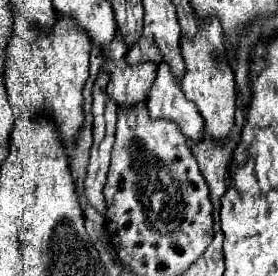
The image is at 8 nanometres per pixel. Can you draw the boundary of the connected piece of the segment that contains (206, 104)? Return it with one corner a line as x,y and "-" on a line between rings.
211,20
209,24
199,24
199,32
193,40
181,40
181,54
187,66
187,72
181,80
181,90
185,98
197,104
205,120
205,132
211,136
215,144
223,144
235,126
235,80
233,70
223,60
213,60
213,52
221,52
221,26
219,20

